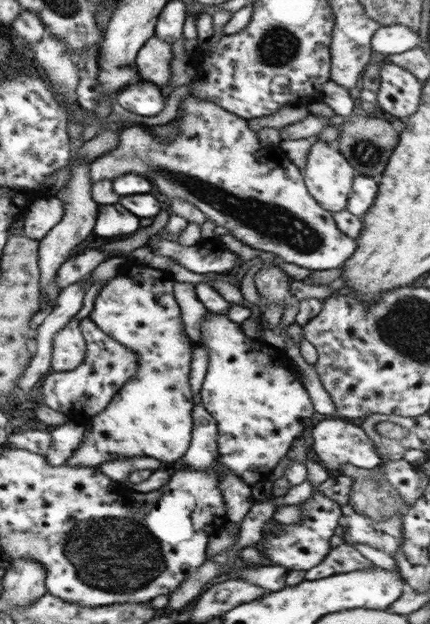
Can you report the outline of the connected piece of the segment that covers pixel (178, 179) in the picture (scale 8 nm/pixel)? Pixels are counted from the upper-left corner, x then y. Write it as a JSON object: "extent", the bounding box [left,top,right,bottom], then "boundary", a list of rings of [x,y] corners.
{"extent":[89,97,357,271],"boundary":[[[186,97],[182,104],[182,113],[179,114],[178,112],[176,120],[178,120],[178,131],[176,132],[174,139],[167,144],[154,139],[152,129],[158,128],[157,126],[148,127],[138,124],[126,125],[125,128],[118,132],[117,146],[113,150],[106,152],[103,156],[100,156],[91,162],[89,171],[91,184],[99,182],[99,180],[107,180],[107,178],[113,180],[118,176],[123,176],[130,172],[144,176],[149,180],[149,182],[153,182],[153,184],[157,186],[157,190],[159,190],[161,194],[169,196],[169,200],[173,200],[174,198],[186,200],[189,204],[196,206],[199,211],[203,212],[207,221],[214,222],[217,227],[222,226],[223,228],[232,231],[231,235],[234,235],[234,237],[244,245],[247,245],[252,249],[273,253],[281,258],[281,260],[291,262],[291,264],[297,264],[297,266],[301,266],[301,268],[309,268],[309,270],[314,271],[328,271],[329,269],[341,267],[342,264],[345,264],[345,261],[349,260],[351,255],[355,253],[355,248],[357,247],[356,240],[351,239],[350,236],[340,232],[339,228],[336,226],[332,213],[321,208],[321,205],[311,196],[311,194],[309,194],[304,183],[304,176],[302,175],[301,169],[296,164],[293,164],[293,161],[291,161],[285,152],[279,147],[270,150],[261,145],[259,143],[259,137],[257,137],[257,132],[251,130],[245,119],[222,109],[221,106],[214,102],[199,99],[197,97]]]}

